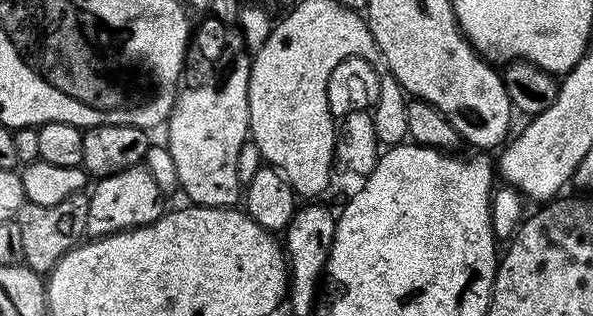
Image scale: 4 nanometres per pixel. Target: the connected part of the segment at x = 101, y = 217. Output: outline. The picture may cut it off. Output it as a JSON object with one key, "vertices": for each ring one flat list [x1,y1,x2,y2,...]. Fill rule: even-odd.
{"vertices":[[144,165,123,169,123,173,96,180,92,187,88,192,86,236,114,235,120,231,129,231,132,227,145,227,160,219,163,214,162,193]]}

